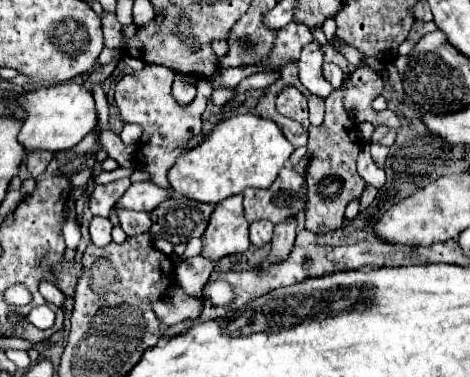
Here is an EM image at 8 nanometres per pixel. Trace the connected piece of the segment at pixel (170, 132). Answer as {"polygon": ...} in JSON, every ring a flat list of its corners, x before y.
{"polygon":[[146,64,140,72,124,76,116,84,116,106,122,114,122,120,126,124,138,124,142,126,142,138,136,144,136,160,138,168,148,174,148,180,156,186,170,186,166,180,166,172,174,166,176,158,186,152,186,144,200,134,200,116,206,108,206,102,212,94,212,86,206,80,198,82,198,94,196,98,182,106,172,96,172,80,174,72,166,70,162,66,150,66]]}

